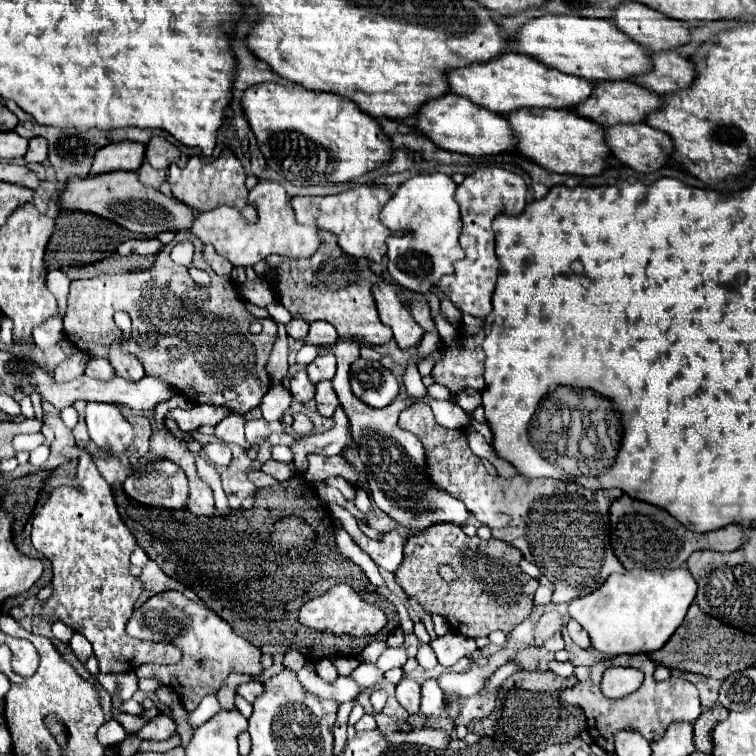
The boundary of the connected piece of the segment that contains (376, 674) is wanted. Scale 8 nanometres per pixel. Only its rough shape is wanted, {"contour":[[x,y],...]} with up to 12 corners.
{"contour":[[362,663],[352,677],[362,687],[374,687],[384,679],[378,667]]}

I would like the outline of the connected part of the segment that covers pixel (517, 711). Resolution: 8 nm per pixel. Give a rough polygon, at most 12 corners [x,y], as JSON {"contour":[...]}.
{"contour":[[520,671],[500,687],[494,731],[520,755],[586,731],[560,701],[576,677]]}

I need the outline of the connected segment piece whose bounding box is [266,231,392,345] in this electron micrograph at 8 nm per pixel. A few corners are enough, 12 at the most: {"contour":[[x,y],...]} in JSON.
{"contour":[[322,231],[308,259],[270,255],[266,275],[290,315],[340,339],[386,345],[368,259]]}

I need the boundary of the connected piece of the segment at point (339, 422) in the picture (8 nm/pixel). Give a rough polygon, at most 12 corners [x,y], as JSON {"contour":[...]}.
{"contour":[[336,409],[334,427],[292,445],[294,465],[306,473],[308,453],[340,455],[352,445],[350,421]]}

